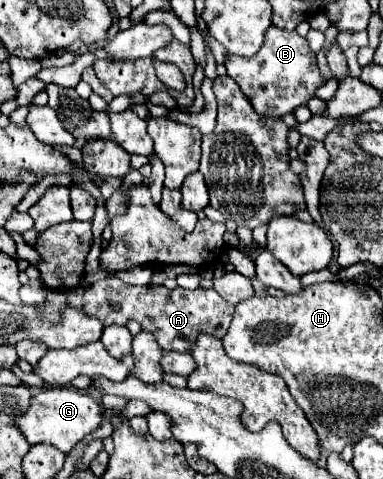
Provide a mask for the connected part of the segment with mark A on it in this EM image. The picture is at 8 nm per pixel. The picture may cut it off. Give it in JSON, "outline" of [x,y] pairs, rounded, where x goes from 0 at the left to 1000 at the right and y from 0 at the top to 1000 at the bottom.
{"outline":[[[303,578],[251,587],[219,608],[214,649],[230,662],[251,662],[272,683],[329,678],[334,670],[360,670],[371,687],[413,712],[428,733],[496,733],[517,691],[548,695],[559,704],[585,704],[601,683],[601,633],[585,628],[559,603],[439,603],[428,595],[350,599],[329,595]]]}

